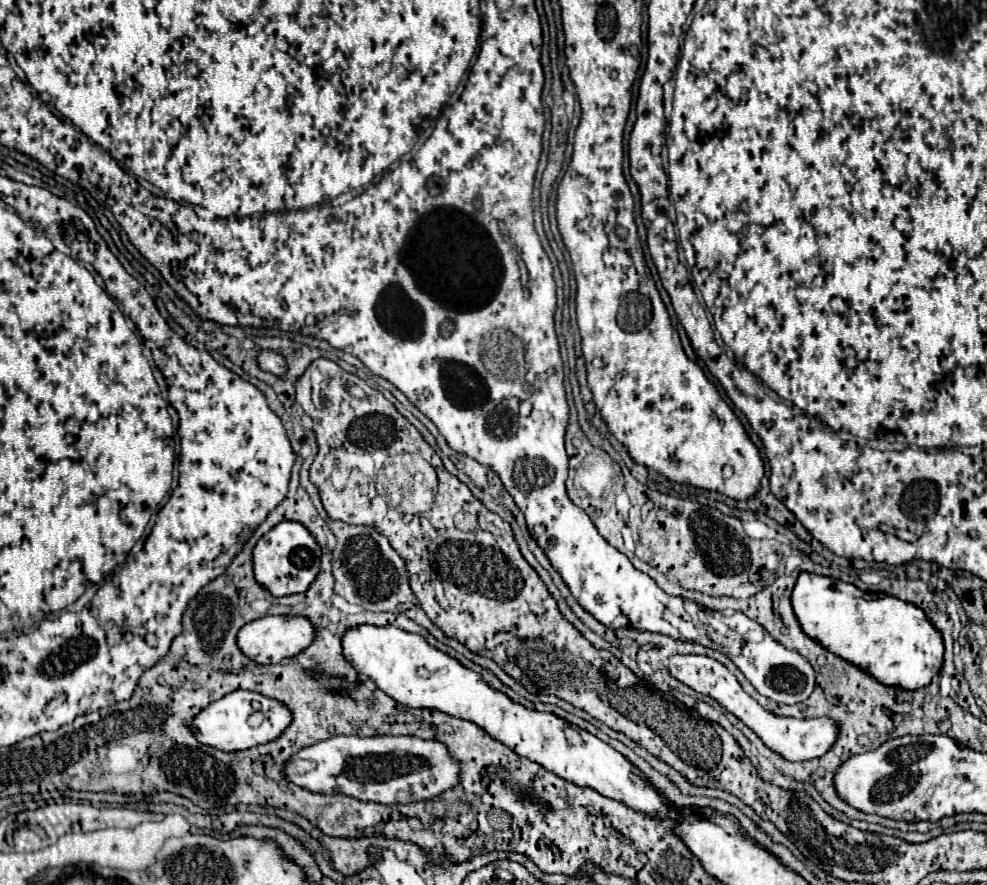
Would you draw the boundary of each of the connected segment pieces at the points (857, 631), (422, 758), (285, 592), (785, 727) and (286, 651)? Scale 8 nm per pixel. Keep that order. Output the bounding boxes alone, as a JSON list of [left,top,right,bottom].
[[791,572,943,690],[285,736,459,804],[253,522,321,596],[669,656,839,760],[237,616,315,664]]

